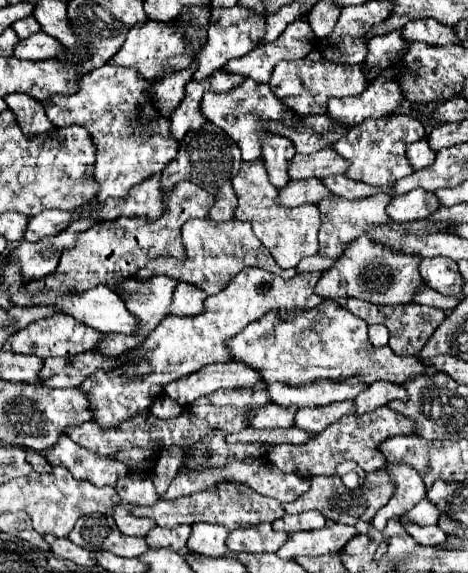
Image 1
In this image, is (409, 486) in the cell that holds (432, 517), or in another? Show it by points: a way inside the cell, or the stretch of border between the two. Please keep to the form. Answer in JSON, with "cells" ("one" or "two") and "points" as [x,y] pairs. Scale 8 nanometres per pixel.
{"cells":"two","points":[[402,520],[403,516],[406,513],[408,513],[408,511],[410,511],[412,507],[415,507],[422,499],[426,498]]}

